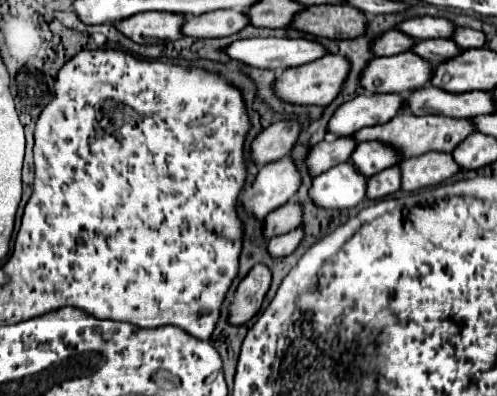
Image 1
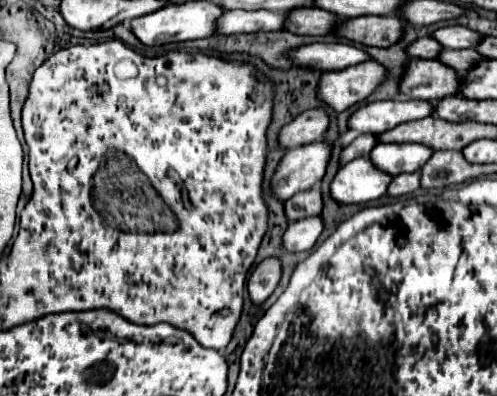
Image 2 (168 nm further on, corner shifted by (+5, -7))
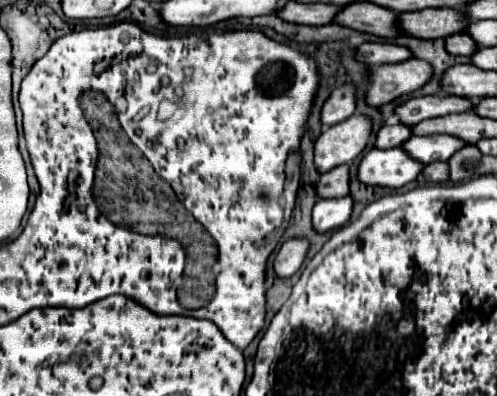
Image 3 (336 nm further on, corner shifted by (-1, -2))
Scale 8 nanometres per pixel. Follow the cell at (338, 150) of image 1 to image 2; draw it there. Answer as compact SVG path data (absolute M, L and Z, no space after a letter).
M360 135L360 137L356 137L350 145L346 145L346 147L342 149L338 163L344 165L344 163L348 163L348 161L352 161L352 159L356 159L356 157L368 155L376 143L378 143L378 141L376 141L374 135Z

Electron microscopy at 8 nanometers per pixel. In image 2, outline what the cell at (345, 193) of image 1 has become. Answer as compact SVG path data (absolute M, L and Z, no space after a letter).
M358 157L338 169L330 183L330 197L336 203L358 205L374 201L386 193L392 175L376 169L368 161L368 157Z

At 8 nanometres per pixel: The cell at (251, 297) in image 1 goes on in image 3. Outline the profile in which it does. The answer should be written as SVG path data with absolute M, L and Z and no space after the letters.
M290 238L282 244L276 260L274 260L274 270L280 278L290 278L292 274L296 274L302 266L302 262L306 260L310 242L308 238Z

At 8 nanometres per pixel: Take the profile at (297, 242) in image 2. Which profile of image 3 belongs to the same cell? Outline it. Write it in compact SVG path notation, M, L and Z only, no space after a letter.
M350 194L342 196L342 198L318 200L312 210L314 228L318 232L328 232L328 230L344 226L352 216L352 208L354 208L354 198Z

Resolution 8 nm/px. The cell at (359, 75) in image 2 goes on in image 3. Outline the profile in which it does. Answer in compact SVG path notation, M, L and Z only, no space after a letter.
M410 58L400 64L386 64L372 68L372 84L366 94L368 104L382 106L404 94L412 94L428 84L432 78L432 64L426 60Z

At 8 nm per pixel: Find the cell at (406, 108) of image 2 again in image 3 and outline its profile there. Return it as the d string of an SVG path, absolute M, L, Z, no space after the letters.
M436 94L436 96L420 96L410 98L408 102L396 108L402 124L416 126L426 118L438 118L442 114L456 114L456 112L470 112L474 108L472 100L450 96L450 94Z

